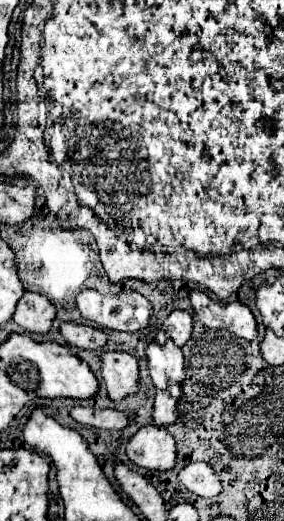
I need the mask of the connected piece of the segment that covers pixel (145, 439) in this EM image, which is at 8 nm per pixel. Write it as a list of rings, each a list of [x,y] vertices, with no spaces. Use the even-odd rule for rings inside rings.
[[[145,426],[127,442],[127,456],[147,470],[171,470],[177,464],[177,444],[167,428]]]

